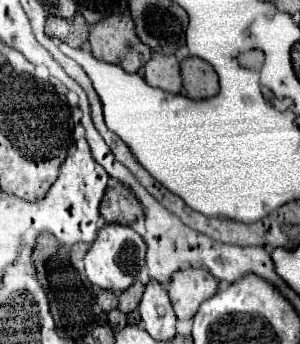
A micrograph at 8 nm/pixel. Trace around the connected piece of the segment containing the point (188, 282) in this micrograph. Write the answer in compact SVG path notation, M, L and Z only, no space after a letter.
M205 268L179 270L169 284L169 298L179 320L191 320L199 306L217 292L219 282Z

